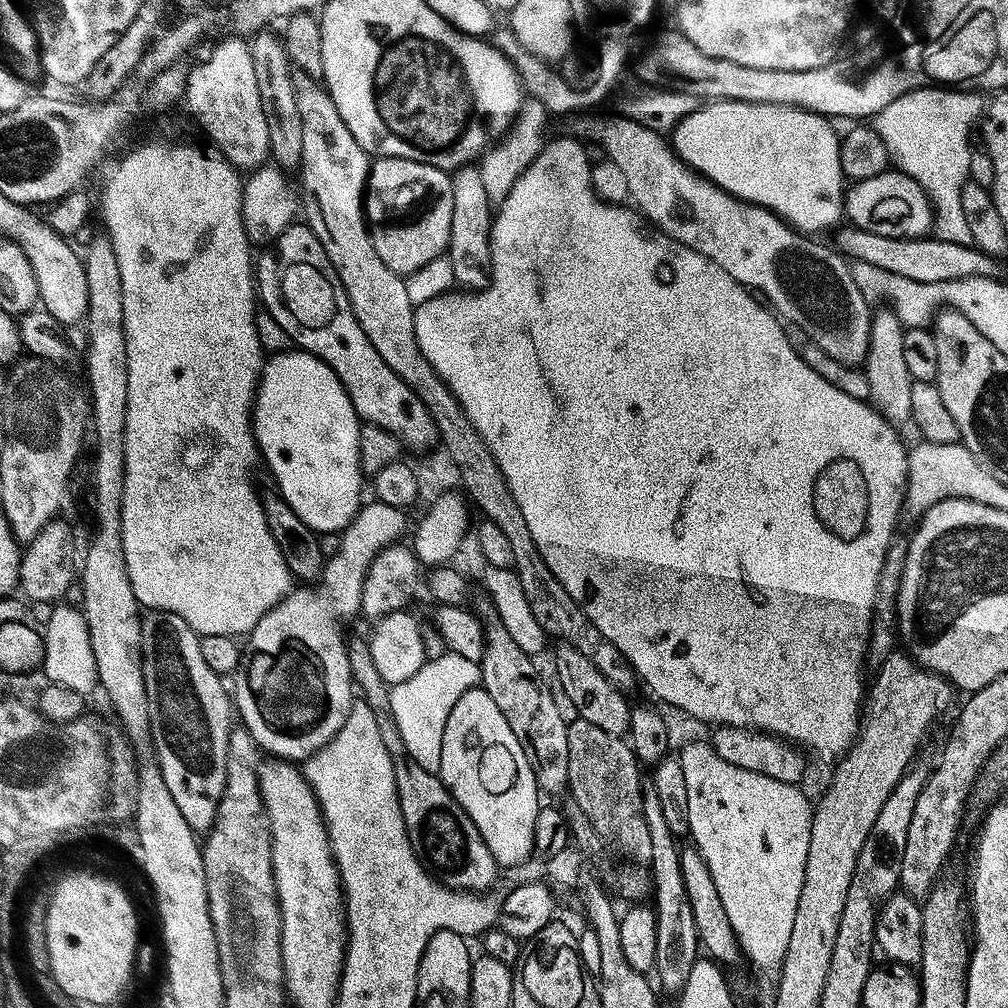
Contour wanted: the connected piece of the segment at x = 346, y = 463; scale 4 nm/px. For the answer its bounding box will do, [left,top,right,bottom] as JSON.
[252,350,362,534]

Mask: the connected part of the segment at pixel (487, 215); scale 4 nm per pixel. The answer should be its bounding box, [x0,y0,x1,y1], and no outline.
[446,165,492,291]

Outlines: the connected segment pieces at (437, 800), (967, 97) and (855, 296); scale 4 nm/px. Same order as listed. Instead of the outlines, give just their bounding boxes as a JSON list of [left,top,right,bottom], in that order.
[[347,637,500,891],[874,86,985,244],[563,110,872,365]]

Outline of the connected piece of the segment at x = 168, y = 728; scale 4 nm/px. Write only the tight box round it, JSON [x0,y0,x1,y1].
[140,610,234,834]

